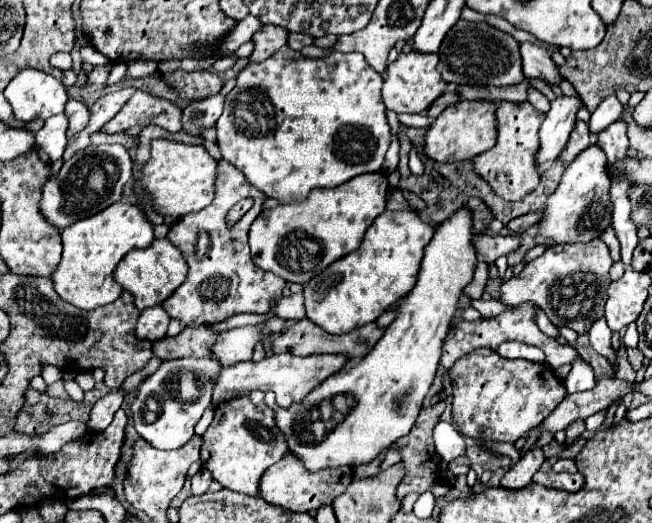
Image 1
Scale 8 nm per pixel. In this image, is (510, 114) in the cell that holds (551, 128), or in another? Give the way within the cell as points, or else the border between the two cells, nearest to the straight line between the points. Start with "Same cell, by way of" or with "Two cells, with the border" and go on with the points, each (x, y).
Two cells, with the border (540, 170), (536, 167), (534, 155), (537, 153), (539, 147), (539, 130), (541, 124), (543, 124), (543, 122), (545, 121), (546, 115)

